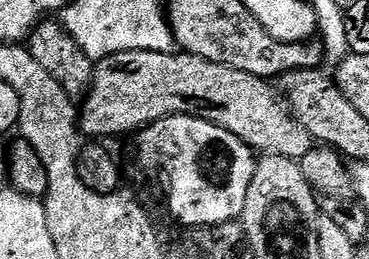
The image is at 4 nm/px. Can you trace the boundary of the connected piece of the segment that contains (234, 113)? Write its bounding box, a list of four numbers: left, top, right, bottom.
[78,50,313,159]

